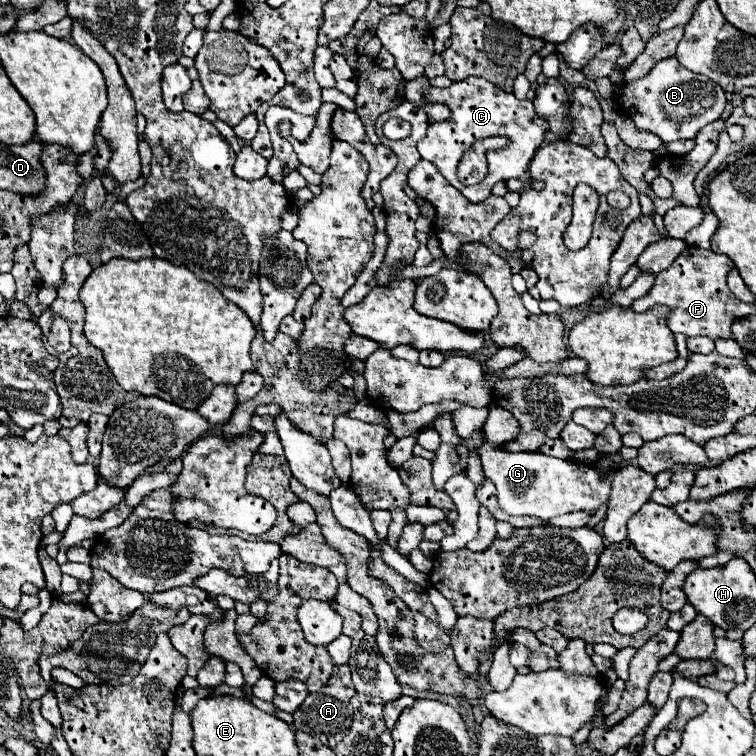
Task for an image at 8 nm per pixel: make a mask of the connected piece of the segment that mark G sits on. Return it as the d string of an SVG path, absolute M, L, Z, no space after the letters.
M489 443L481 447L481 459L485 477L497 487L499 507L509 515L531 515L543 521L571 511L593 515L607 503L615 477L615 463L605 459L599 459L597 463L579 463L543 453L509 453Z

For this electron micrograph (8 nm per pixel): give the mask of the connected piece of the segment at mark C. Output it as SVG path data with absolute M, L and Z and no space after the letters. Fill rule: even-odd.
M467 77L463 81L453 83L447 89L429 89L429 99L431 101L439 101L439 99L447 99L449 107L451 107L451 117L449 121L443 123L429 123L427 135L425 139L417 145L419 153L423 159L431 161L437 165L437 169L441 171L441 175L453 185L457 187L469 201L473 203L481 203L491 195L491 189L497 181L509 181L513 177L523 177L529 161L533 159L535 151L541 147L543 143L543 135L545 135L545 119L541 119L535 109L533 103L529 99L517 99L513 93L507 93L503 89L497 89L493 83L479 79L479 77ZM493 135L505 135L511 139L511 145L499 151L487 151L487 163L489 163L489 173L485 177L485 181L481 181L479 185L463 185L457 177L457 167L461 157L465 155L465 151L471 149L471 145L477 139L485 139L485 137L493 137Z

